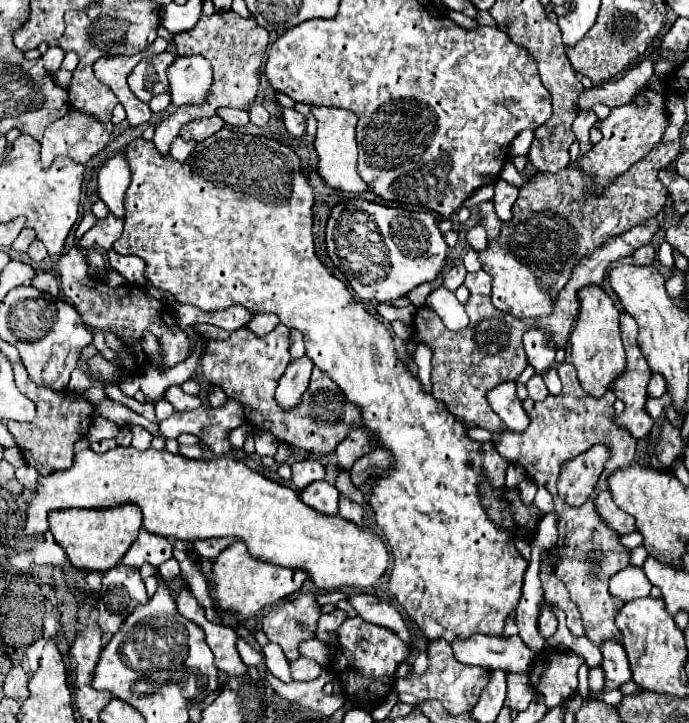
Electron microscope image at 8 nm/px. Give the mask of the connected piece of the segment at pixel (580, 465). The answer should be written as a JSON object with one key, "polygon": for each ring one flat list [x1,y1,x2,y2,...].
{"polygon":[[598,443,592,445,586,453,564,463,558,477,558,495,570,505,582,505,592,495,608,457,608,447]]}

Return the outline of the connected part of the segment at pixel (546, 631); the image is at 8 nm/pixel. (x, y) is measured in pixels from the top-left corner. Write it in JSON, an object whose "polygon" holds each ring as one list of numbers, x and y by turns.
{"polygon":[[542,605,540,607,540,617,538,617,538,631,548,639,556,633,556,625,558,625,558,621,556,621,552,609,548,609,548,605]]}

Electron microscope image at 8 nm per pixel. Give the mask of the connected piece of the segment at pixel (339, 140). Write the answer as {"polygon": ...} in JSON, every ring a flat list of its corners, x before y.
{"polygon":[[312,107,312,115,318,121,318,131,314,137,314,149,318,153,318,175,328,187,344,193,364,193,368,184,356,173,356,121,358,117,348,109,338,107]]}

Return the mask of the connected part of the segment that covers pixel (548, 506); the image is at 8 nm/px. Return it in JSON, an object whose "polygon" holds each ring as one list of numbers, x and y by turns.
{"polygon":[[540,487,537,490,536,496,534,498,534,505,542,511,542,513,550,513,554,509,554,503,552,503,552,495,548,493,544,487]]}

